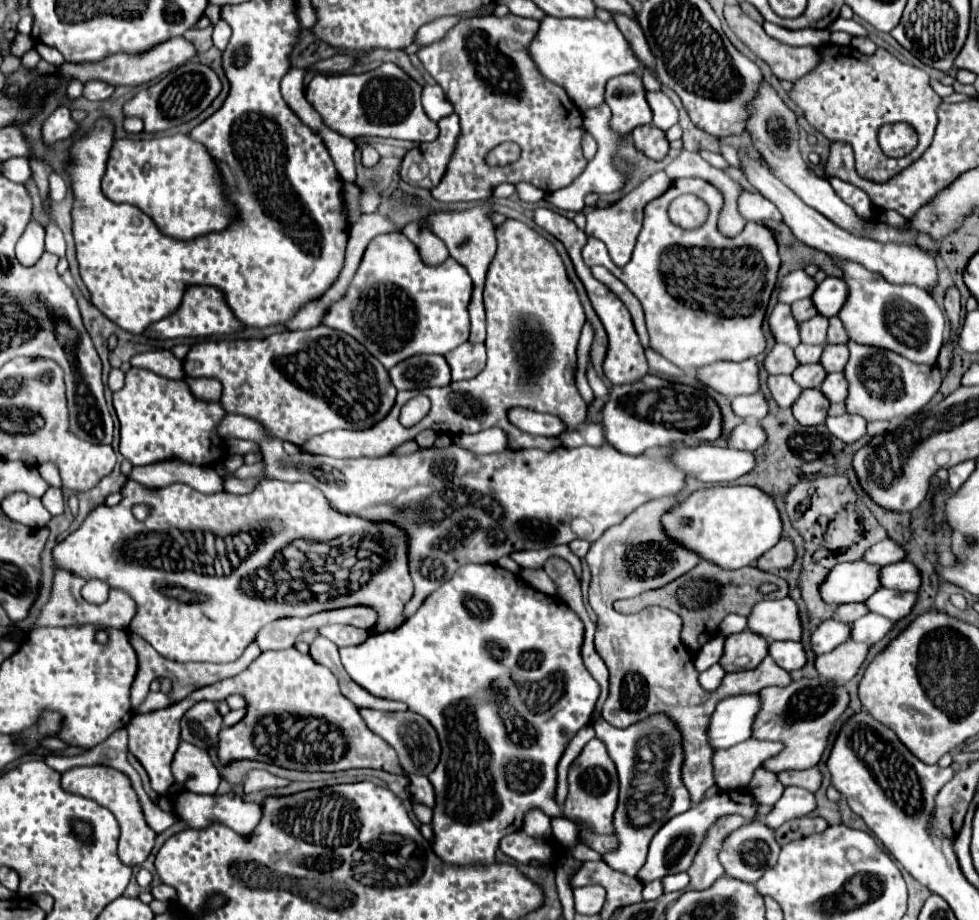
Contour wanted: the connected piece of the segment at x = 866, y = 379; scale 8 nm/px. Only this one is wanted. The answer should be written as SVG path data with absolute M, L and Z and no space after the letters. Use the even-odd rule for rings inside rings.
M849 341L847 347L851 351L845 367L849 381L849 397L845 403L849 413L861 415L867 421L899 421L917 413L939 391L941 371L935 365L915 365L893 351L859 345L855 341Z

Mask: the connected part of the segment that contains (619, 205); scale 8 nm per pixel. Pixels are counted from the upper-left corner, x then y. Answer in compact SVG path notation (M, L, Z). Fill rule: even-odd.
M659 171L655 175L651 175L649 179L645 179L637 189L633 189L629 195L621 197L613 207L609 209L591 209L587 213L587 227L585 227L585 233L589 237L597 237L599 241L603 241L609 249L609 255L615 263L627 263L631 259L631 253L633 253L633 247L635 247L635 241L637 241L637 235L643 227L643 209L649 201L657 199L659 195L665 193L665 189L671 185L669 177L665 175L665 171Z

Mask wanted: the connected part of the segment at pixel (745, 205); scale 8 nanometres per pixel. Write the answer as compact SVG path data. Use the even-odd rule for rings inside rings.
M743 191L739 197L739 211L747 221L765 221L765 219L783 221L779 209L761 193Z

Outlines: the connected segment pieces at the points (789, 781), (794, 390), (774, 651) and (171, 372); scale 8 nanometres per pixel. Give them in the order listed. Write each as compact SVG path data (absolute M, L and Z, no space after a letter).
M817 767L805 769L805 771L789 769L789 771L779 773L779 781L781 781L785 787L795 785L795 787L803 787L803 789L815 793L815 791L821 787L821 771L819 771Z
M771 375L769 377L769 389L773 393L773 399L783 409L791 407L803 391L801 387L797 387L797 383L793 383L791 375Z
M773 641L769 645L769 655L785 671L801 669L805 665L805 661L807 661L807 655L803 651L803 645L801 643L795 643L795 641Z
M157 349L147 353L137 353L131 357L133 367L149 369L161 377L169 379L183 379L183 363L169 351L169 349Z

